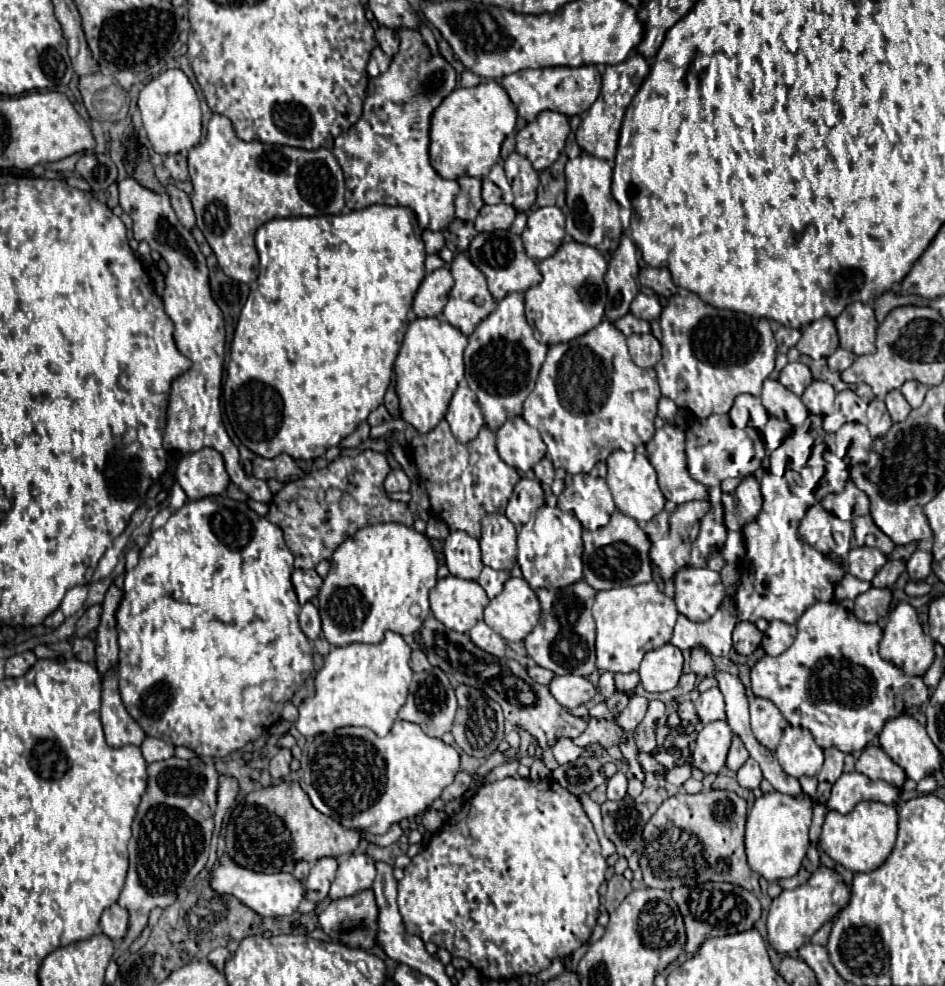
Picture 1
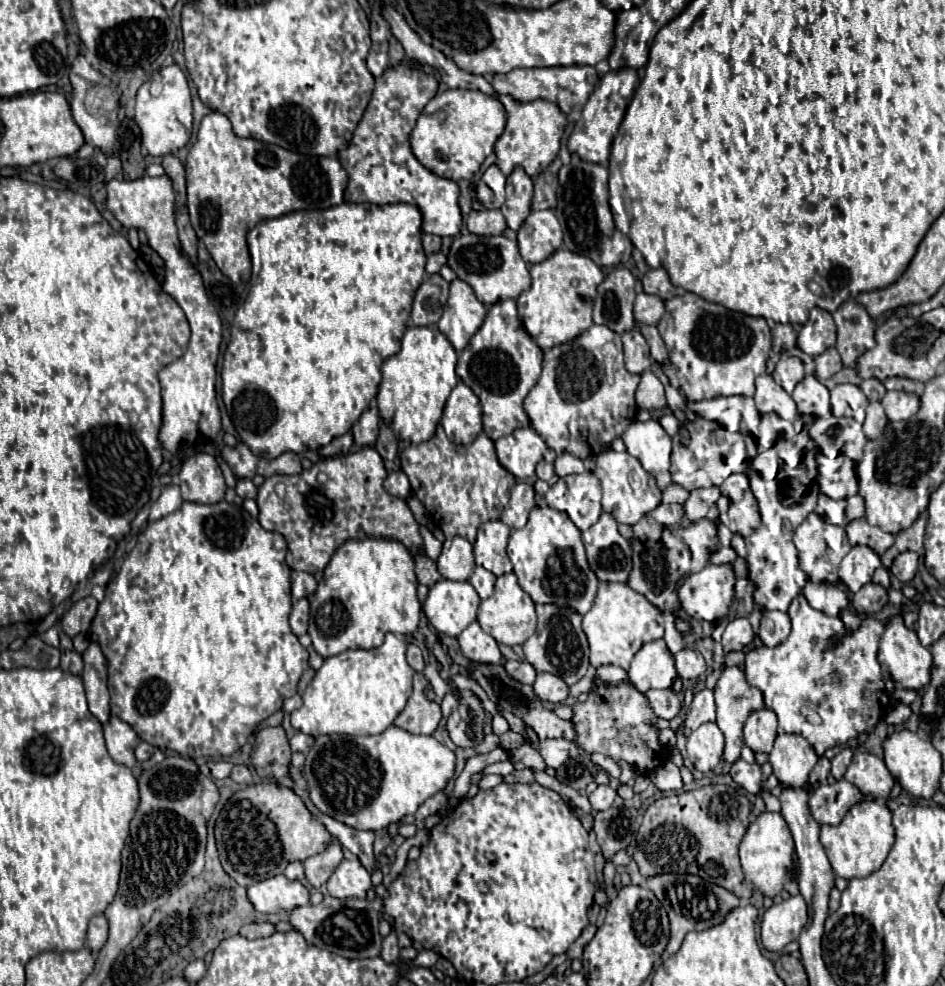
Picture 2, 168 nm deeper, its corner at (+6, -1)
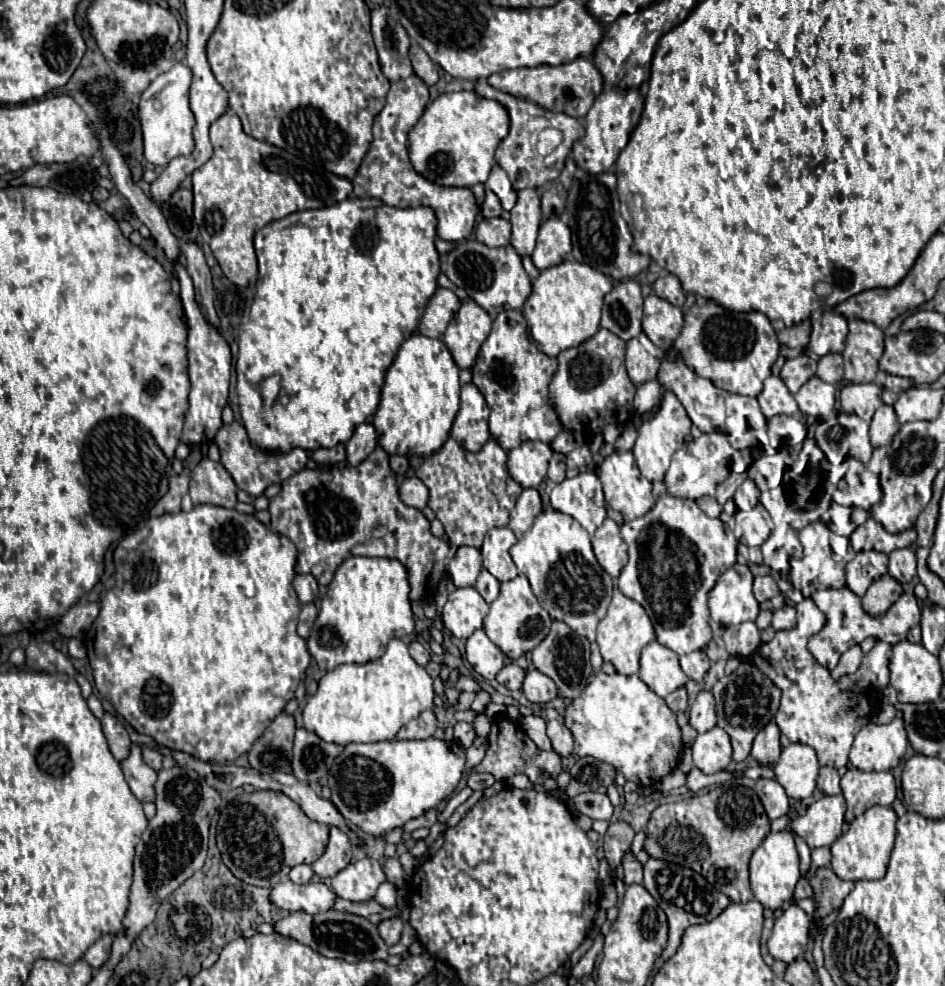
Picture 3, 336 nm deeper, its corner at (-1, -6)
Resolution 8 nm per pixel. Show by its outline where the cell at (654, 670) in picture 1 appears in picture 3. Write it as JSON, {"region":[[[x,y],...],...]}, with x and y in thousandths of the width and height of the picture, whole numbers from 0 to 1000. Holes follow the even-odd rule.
{"region":[[[696,650],[686,652],[679,660],[679,691],[698,707],[705,707],[728,693],[717,674],[717,664]]]}

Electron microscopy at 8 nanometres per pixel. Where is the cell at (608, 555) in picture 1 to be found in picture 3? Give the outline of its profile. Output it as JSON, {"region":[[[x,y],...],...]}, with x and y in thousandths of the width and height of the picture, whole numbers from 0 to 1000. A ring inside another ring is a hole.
{"region":[[[643,524],[639,532],[626,543],[626,557],[637,577],[652,587],[665,571],[665,555],[656,543],[654,532]]]}

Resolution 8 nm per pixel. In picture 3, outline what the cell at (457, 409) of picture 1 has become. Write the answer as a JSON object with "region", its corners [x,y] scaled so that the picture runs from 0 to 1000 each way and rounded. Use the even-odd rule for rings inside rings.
{"region":[[[502,388],[491,390],[487,399],[487,417],[480,425],[476,443],[495,457],[508,457],[519,445],[516,423],[519,415],[506,392],[502,392]]]}

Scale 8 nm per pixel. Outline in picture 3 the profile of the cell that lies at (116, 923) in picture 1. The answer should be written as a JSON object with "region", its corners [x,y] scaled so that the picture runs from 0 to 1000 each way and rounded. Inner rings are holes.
{"region":[[[110,946],[91,967],[89,967],[89,973],[99,981],[104,983],[116,969],[116,958],[119,958],[119,948],[116,946]]]}

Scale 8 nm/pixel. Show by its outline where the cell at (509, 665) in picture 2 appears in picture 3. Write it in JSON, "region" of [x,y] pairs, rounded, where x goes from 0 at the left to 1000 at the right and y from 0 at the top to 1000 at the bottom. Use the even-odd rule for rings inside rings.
{"region":[[[540,672],[535,674],[527,685],[525,685],[525,691],[535,695],[540,701],[550,701],[552,699],[552,693],[554,693],[554,687],[557,687],[557,681],[546,674],[546,672]]]}

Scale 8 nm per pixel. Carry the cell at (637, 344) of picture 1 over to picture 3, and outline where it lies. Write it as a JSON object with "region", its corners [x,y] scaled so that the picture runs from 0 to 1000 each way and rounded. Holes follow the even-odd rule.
{"region":[[[681,338],[667,344],[662,350],[662,374],[667,384],[673,390],[694,384],[698,362],[701,362],[701,354],[694,352]]]}

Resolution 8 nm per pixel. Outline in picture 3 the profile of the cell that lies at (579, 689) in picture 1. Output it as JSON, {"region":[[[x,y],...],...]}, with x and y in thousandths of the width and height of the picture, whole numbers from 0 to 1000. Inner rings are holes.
{"region":[[[567,678],[557,681],[552,701],[559,707],[559,711],[563,711],[563,713],[580,713],[580,711],[586,711],[590,707],[588,693]]]}

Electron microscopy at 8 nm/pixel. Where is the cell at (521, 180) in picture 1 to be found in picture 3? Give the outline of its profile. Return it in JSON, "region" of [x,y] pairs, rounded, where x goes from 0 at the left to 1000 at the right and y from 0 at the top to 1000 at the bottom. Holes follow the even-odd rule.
{"region":[[[552,192],[548,194],[548,204],[540,214],[542,226],[542,251],[550,259],[561,259],[565,253],[569,230],[574,224],[571,214],[571,198],[567,192]]]}

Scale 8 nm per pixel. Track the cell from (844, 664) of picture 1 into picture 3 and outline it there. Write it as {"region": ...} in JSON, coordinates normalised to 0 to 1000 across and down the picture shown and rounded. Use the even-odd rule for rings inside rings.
{"region":[[[857,605],[847,610],[840,618],[844,622],[844,634],[836,640],[823,640],[815,652],[804,654],[794,664],[794,670],[828,701],[828,713],[821,723],[821,733],[828,745],[836,752],[857,756],[866,764],[868,776],[889,780],[897,774],[897,764],[906,743],[927,725],[931,701],[940,697],[944,654],[929,650],[923,660],[914,664],[906,683],[883,689],[855,660],[855,650],[874,634],[874,624],[870,624]]]}

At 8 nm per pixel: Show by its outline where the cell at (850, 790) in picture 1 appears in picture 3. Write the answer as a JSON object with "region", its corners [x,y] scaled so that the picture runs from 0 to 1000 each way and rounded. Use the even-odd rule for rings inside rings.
{"region":[[[872,806],[861,812],[849,829],[836,833],[836,841],[844,845],[857,861],[880,857],[891,847],[895,825],[893,806]]]}

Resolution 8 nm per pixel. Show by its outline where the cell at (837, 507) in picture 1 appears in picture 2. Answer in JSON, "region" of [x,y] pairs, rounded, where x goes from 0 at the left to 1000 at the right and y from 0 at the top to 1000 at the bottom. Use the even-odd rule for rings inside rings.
{"region":[[[869,501],[862,519],[865,519],[875,531],[884,531],[884,533],[892,533],[892,535],[896,533],[894,507],[879,507],[879,505],[875,505],[873,501]]]}

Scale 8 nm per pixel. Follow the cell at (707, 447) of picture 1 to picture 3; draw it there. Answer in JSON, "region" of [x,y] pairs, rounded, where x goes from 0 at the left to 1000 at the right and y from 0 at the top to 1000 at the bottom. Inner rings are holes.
{"region":[[[743,439],[739,445],[732,445],[728,449],[724,449],[711,466],[711,472],[703,484],[703,490],[707,494],[707,500],[713,504],[730,504],[730,506],[739,506],[745,502],[756,502],[758,494],[770,486],[770,482],[775,480],[775,470],[779,466],[779,480],[789,480],[792,472],[785,463],[785,457],[777,455],[768,441],[764,439]]]}

